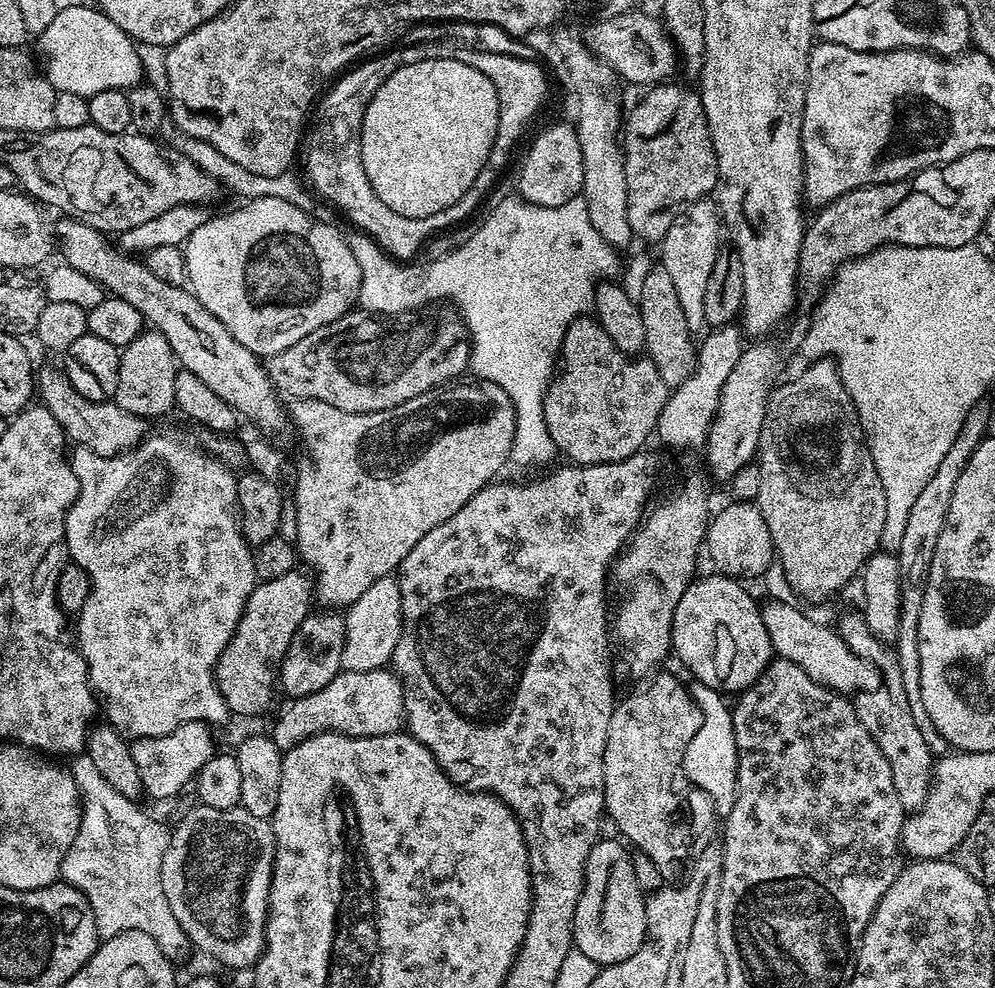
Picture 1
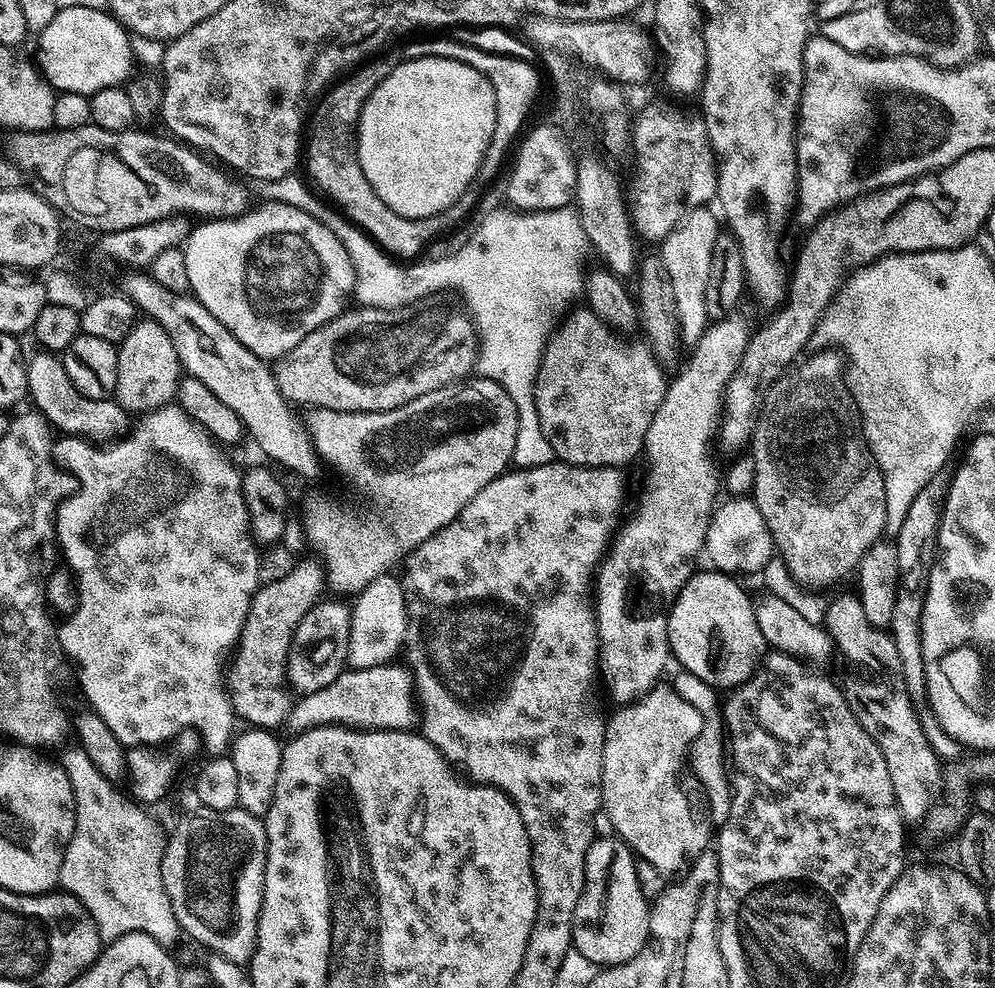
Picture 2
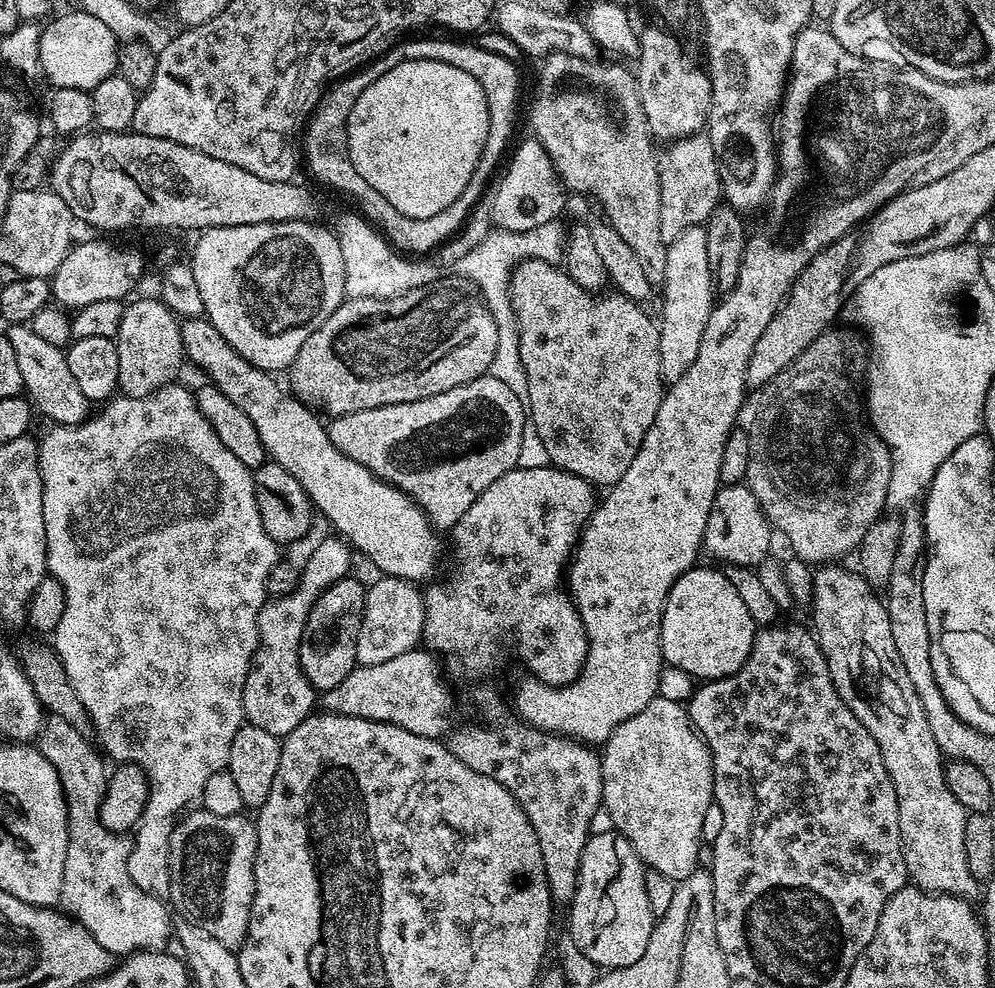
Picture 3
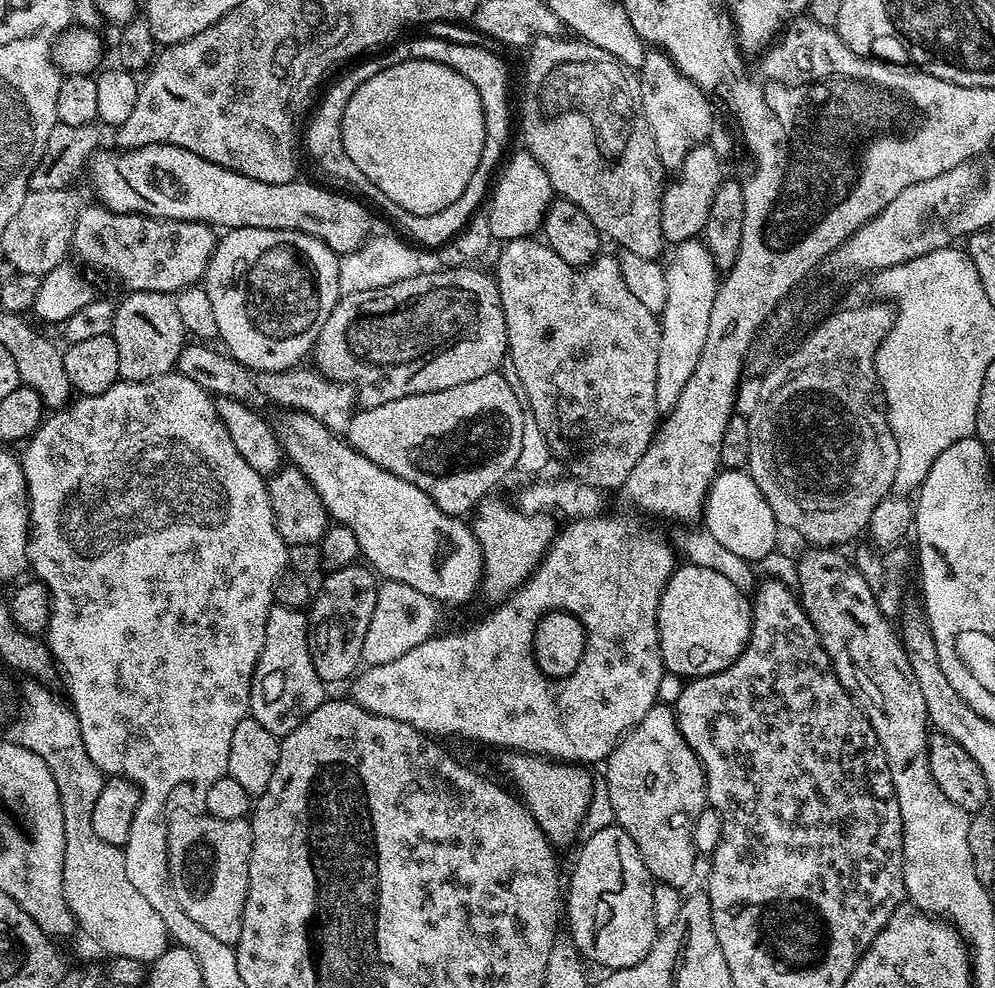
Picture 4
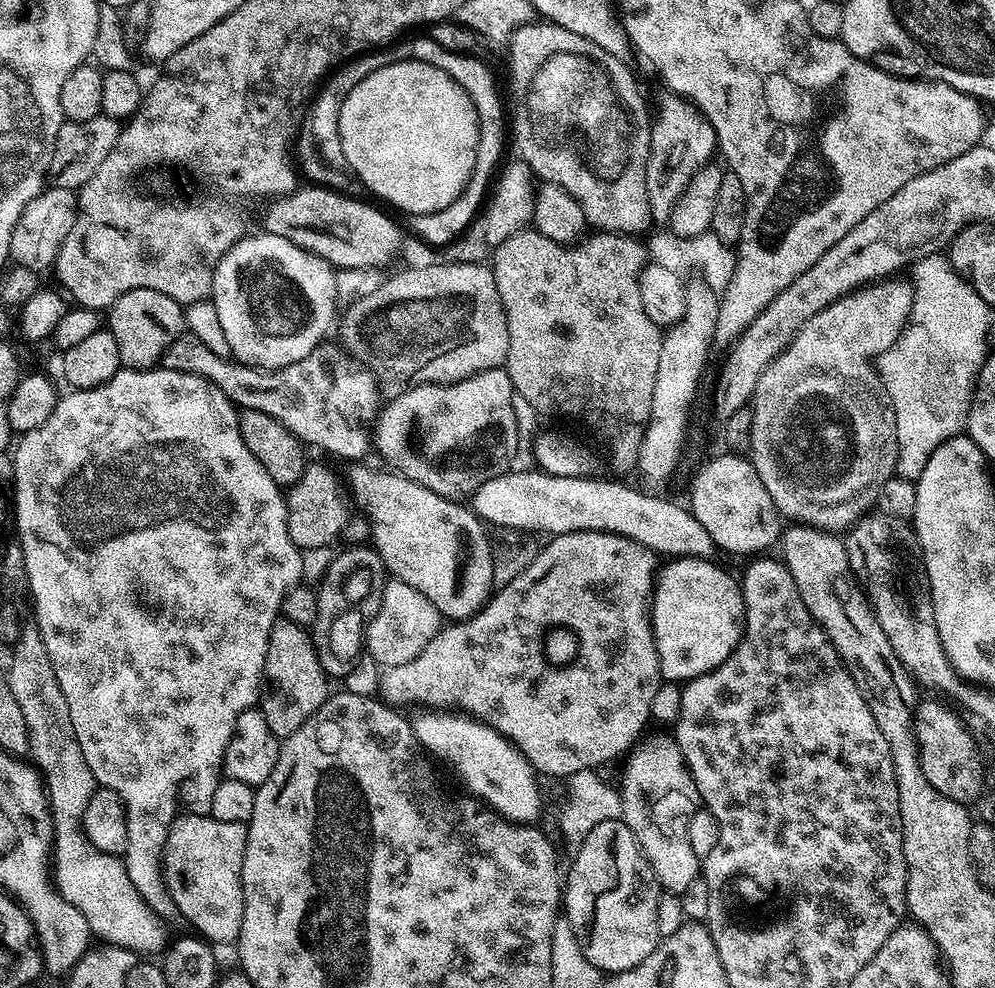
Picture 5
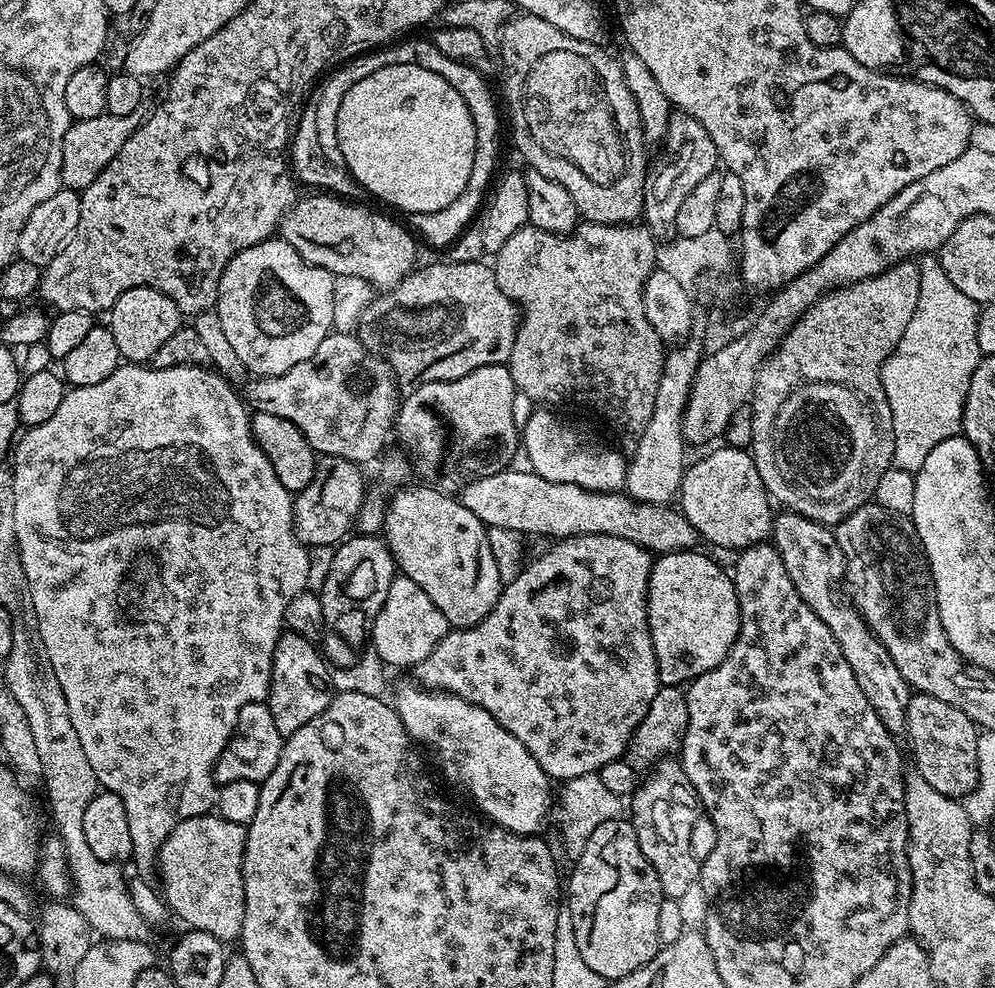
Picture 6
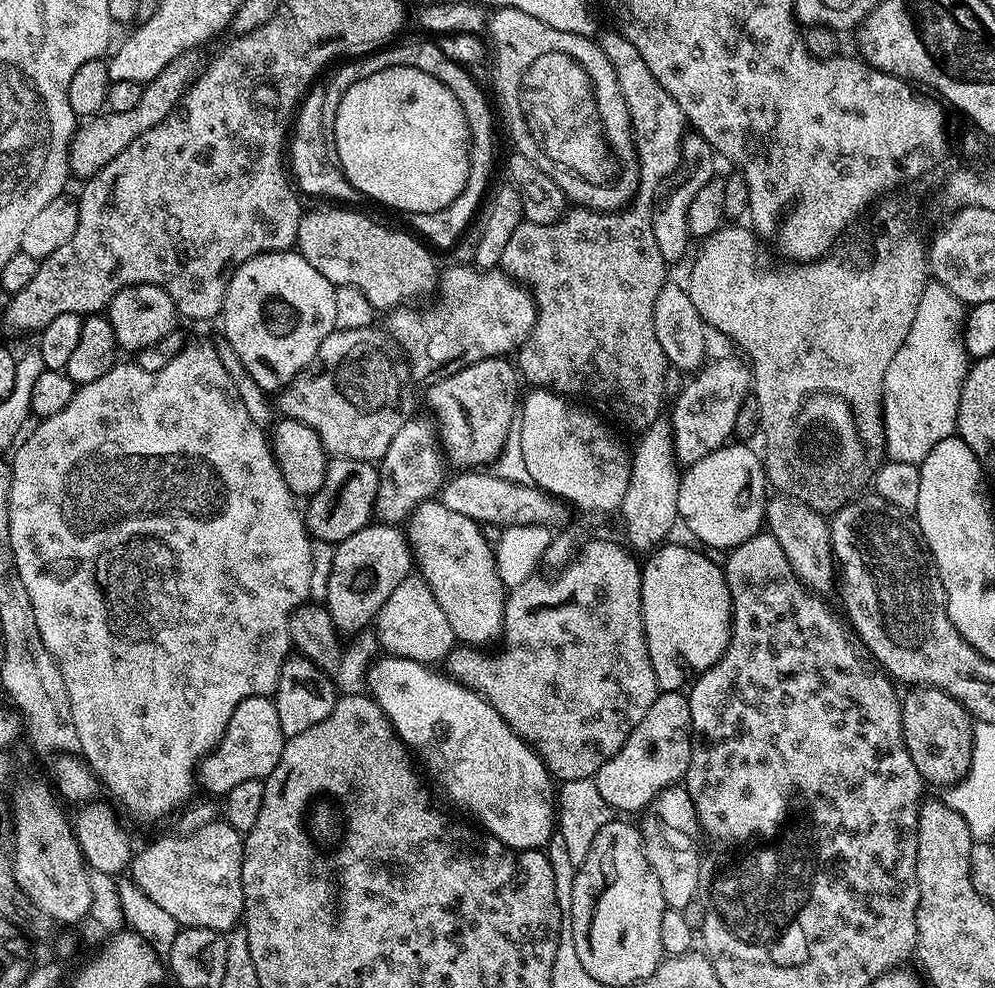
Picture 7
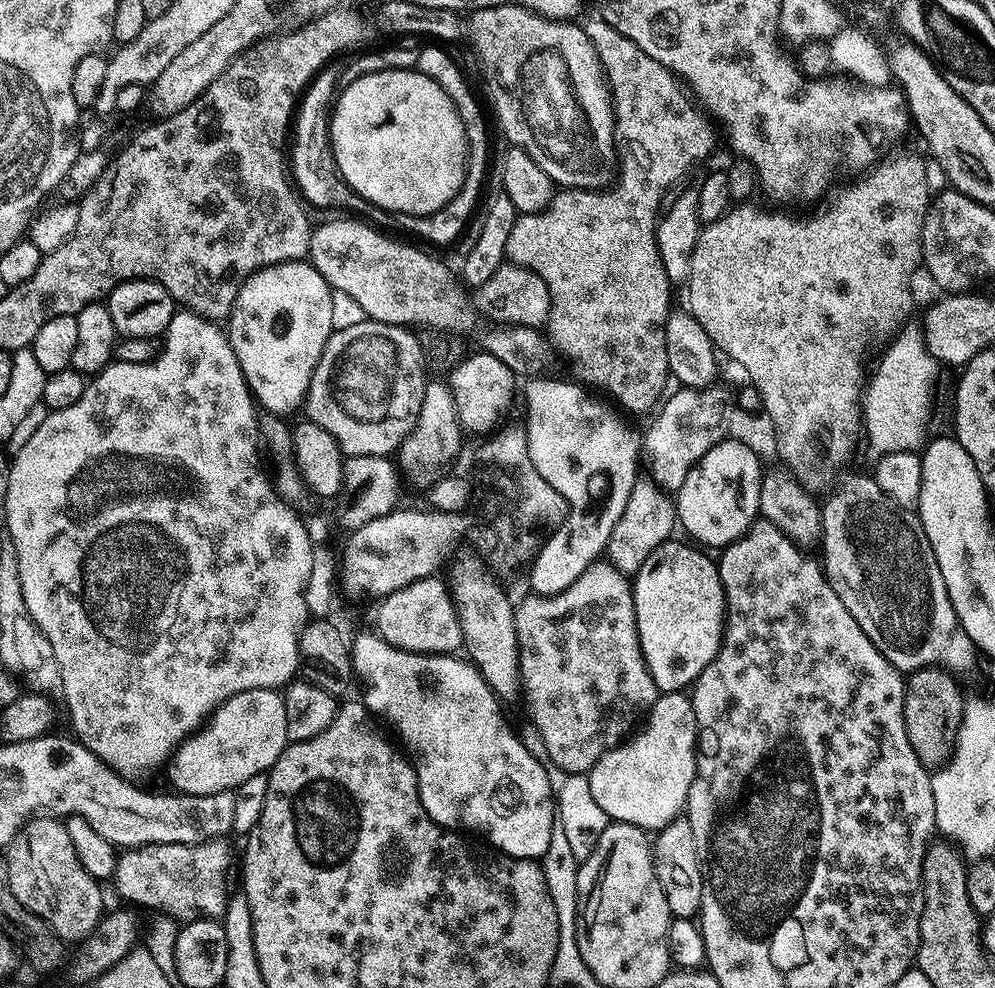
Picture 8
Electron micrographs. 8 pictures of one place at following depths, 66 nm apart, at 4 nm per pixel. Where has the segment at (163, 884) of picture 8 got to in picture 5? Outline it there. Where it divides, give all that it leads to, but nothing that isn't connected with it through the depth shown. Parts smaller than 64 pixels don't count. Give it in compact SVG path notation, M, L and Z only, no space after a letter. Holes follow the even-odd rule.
M207 814L188 815L192 816L177 815L168 830L164 880L176 903L177 913L185 916L205 941L216 946L231 945L240 938L244 913L242 858L248 826L238 822L218 822Z

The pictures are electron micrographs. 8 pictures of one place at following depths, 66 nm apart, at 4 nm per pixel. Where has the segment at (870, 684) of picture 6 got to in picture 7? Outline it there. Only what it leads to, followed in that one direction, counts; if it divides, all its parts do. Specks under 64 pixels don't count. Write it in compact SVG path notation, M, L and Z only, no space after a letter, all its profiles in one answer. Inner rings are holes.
M776 494L773 497L764 505L764 523L778 546L782 546L782 554L786 554L794 574L817 594L828 594L831 588L833 591L838 580L838 565L832 554L830 524L825 513L814 511L793 496Z

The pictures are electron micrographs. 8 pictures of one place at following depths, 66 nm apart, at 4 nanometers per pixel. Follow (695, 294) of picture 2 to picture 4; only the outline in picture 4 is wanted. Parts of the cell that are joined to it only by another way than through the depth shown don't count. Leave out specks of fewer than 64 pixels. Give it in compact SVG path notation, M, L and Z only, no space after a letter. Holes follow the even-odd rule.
M699 239L687 240L675 245L672 261L666 264L666 306L659 313L660 345L658 346L658 382L654 382L656 411L667 414L672 411L682 386L690 382L694 366L706 346L706 329L710 327L710 310L714 306L718 273L708 253L708 247Z

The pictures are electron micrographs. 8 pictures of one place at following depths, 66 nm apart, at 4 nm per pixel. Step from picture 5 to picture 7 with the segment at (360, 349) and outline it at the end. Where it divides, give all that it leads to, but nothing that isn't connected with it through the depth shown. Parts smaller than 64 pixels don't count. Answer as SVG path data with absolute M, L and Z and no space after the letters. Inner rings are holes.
M467 264L445 267L438 292L444 297L437 308L401 306L387 313L386 331L408 357L413 381L435 382L479 360L507 357L534 330L536 300L503 270L477 270Z

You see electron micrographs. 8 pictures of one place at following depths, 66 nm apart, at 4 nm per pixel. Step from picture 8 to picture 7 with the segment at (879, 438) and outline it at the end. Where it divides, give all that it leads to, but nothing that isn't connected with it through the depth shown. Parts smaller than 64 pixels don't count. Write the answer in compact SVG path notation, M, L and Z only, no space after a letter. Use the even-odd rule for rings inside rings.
M935 282L924 285L914 326L910 326L906 342L902 342L884 375L882 415L887 459L920 465L938 442L956 432L958 402L970 367L961 340L965 315L966 305L946 286Z

